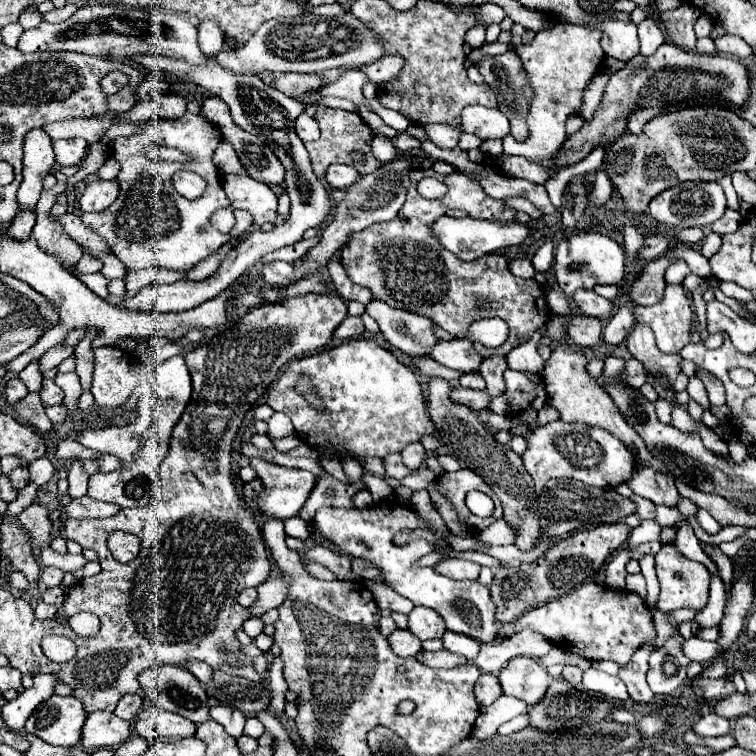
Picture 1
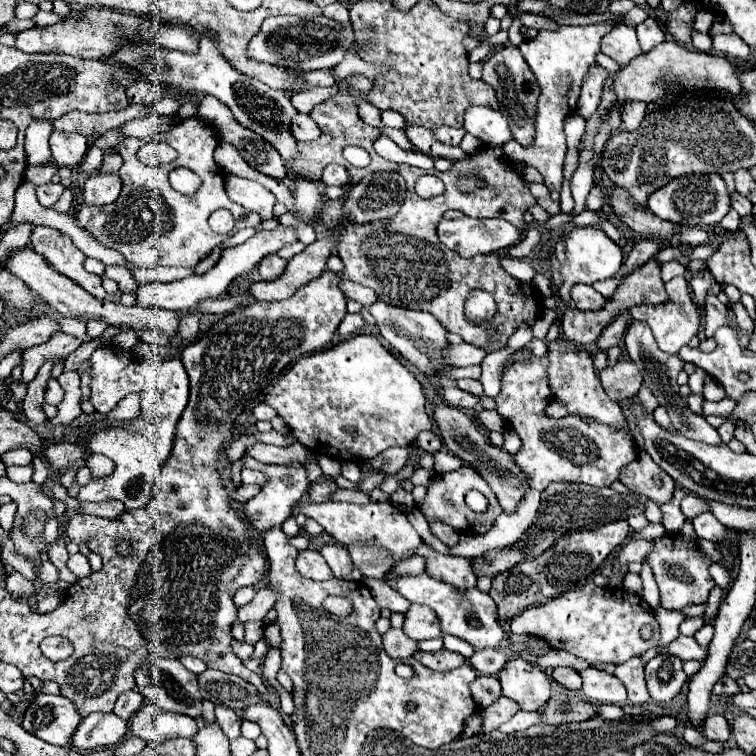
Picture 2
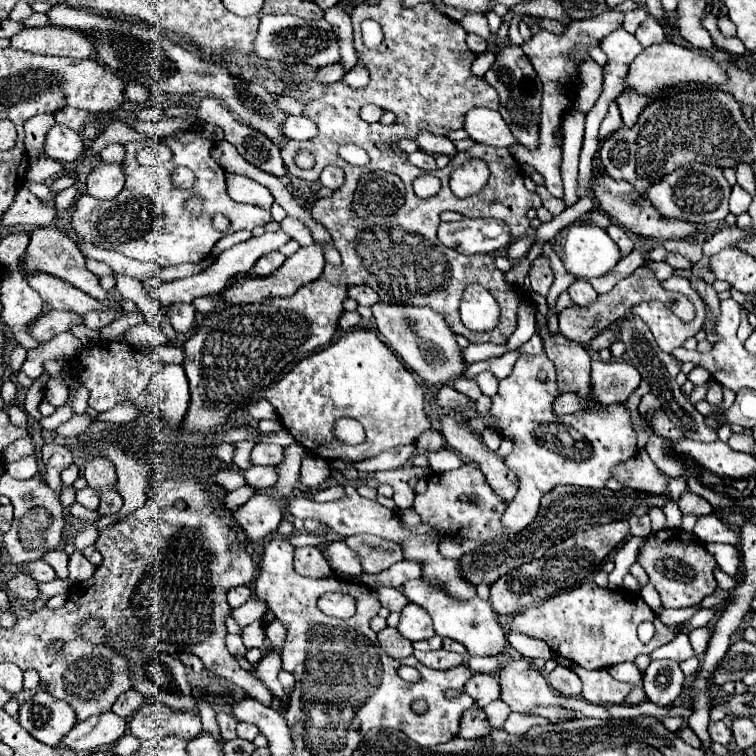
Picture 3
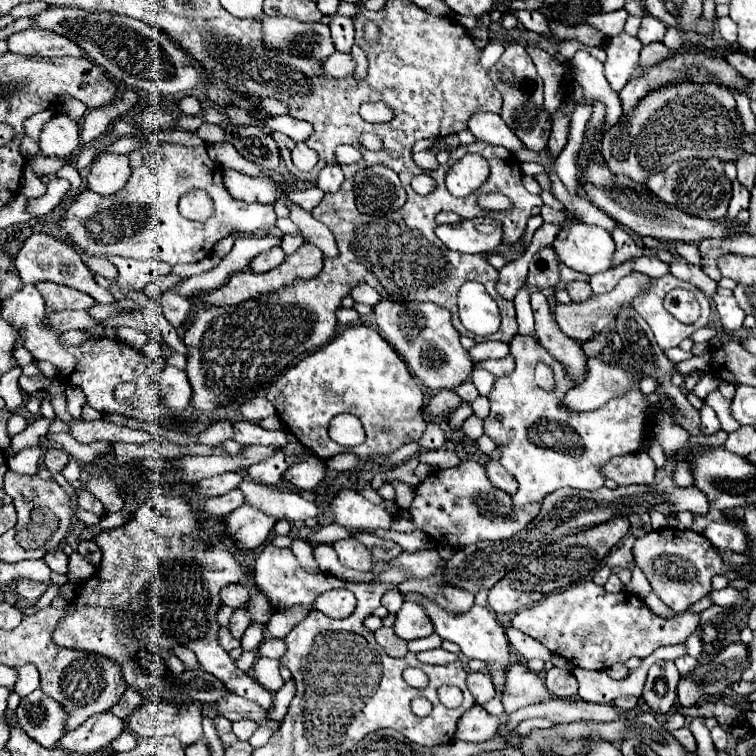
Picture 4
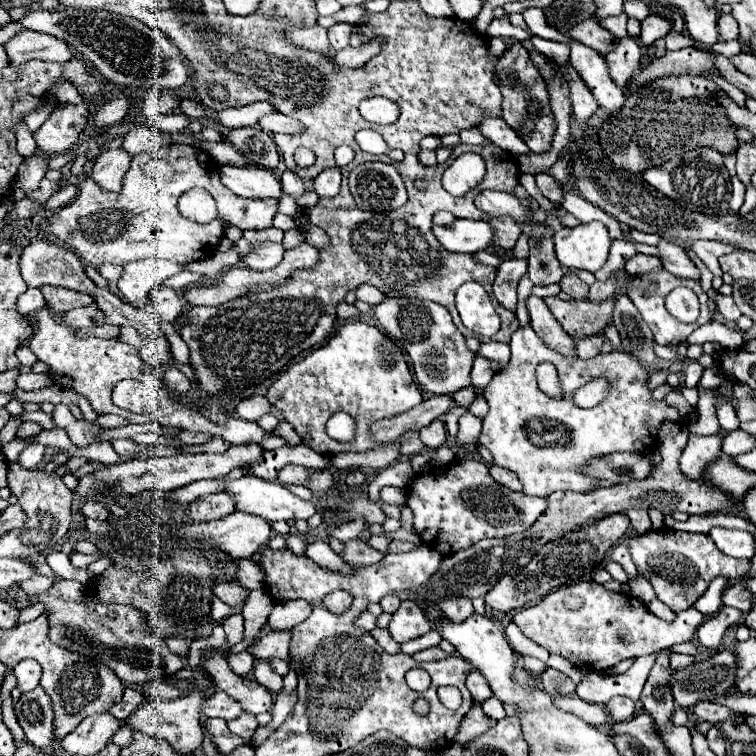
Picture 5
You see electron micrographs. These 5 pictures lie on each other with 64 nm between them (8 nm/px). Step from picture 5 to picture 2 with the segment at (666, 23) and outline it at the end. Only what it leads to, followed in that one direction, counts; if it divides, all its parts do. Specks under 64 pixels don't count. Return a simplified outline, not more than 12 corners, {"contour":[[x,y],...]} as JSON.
{"contour":[[654,18],[636,26],[644,52],[664,42],[664,32]]}

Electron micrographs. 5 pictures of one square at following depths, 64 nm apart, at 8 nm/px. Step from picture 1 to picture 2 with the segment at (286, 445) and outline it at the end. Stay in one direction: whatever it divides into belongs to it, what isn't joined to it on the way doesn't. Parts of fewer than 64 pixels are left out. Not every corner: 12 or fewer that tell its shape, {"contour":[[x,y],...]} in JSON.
{"contour":[[253,431],[252,435],[262,443],[289,446],[284,436],[270,431]]}

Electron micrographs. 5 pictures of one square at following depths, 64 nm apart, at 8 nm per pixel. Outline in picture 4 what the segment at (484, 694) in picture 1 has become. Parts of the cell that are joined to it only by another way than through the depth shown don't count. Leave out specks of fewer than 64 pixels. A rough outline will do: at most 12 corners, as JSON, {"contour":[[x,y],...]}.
{"contour":[[484,672],[468,674],[466,684],[478,704],[496,696]]}

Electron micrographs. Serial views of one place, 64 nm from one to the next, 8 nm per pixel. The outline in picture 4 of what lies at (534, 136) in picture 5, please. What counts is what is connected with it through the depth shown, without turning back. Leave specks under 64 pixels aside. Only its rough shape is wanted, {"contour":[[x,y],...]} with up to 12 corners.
{"contour":[[522,44],[490,68],[502,120],[532,152],[552,130],[542,80]]}

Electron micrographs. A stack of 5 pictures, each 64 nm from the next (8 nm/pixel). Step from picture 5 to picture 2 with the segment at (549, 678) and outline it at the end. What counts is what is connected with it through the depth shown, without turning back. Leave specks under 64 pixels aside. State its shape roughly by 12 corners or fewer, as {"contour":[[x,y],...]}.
{"contour":[[554,668],[552,678],[566,690],[580,690],[582,680],[574,668]]}

